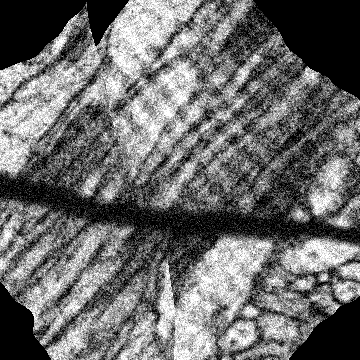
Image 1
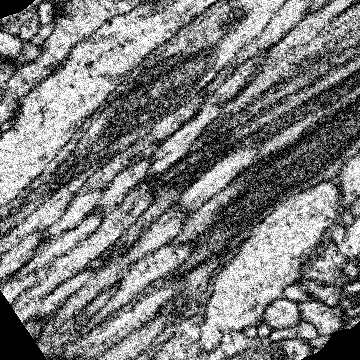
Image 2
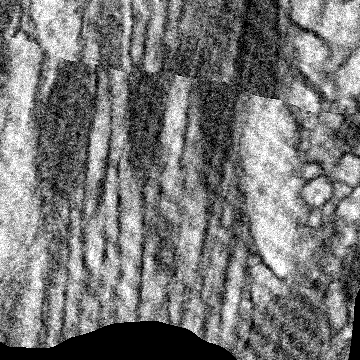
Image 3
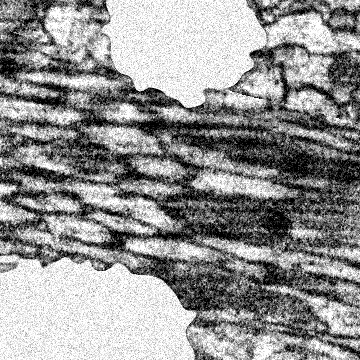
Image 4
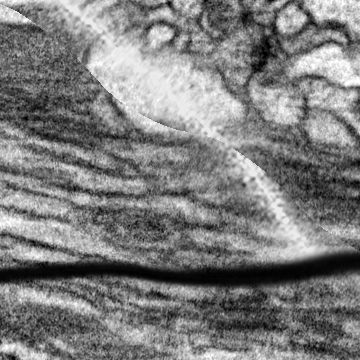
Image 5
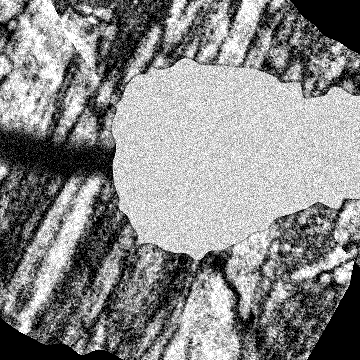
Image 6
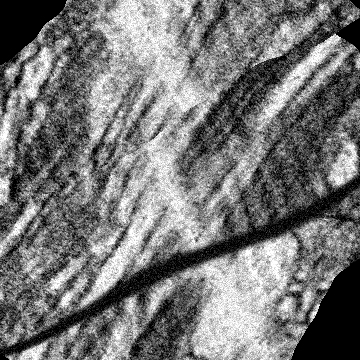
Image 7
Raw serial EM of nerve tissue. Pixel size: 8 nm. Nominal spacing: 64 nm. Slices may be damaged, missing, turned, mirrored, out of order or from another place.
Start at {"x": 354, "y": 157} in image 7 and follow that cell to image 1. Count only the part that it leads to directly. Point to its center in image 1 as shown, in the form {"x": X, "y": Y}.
{"x": 326, "y": 193}

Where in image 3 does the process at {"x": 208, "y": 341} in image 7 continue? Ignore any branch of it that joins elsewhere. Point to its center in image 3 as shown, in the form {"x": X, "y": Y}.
{"x": 267, "y": 143}

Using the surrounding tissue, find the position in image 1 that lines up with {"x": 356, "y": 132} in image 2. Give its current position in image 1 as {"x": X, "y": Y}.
{"x": 292, "y": 201}

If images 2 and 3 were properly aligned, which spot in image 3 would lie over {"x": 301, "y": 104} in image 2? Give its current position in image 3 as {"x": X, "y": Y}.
{"x": 212, "y": 42}

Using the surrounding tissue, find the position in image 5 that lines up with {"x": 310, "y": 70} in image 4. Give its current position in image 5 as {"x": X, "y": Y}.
{"x": 332, "y": 105}

